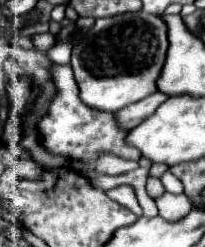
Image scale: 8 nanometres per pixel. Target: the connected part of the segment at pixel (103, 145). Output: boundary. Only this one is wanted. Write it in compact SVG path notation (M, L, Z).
M54 65L52 77L54 77L58 93L48 109L48 115L40 123L40 133L44 139L44 147L48 151L66 155L70 159L92 159L92 157L96 157L98 151L110 151L118 157L132 159L132 161L138 161L142 157L136 147L126 143L128 131L118 129L114 113L96 111L80 101L80 95L78 95L80 91L74 81L74 73L72 73L70 65Z

